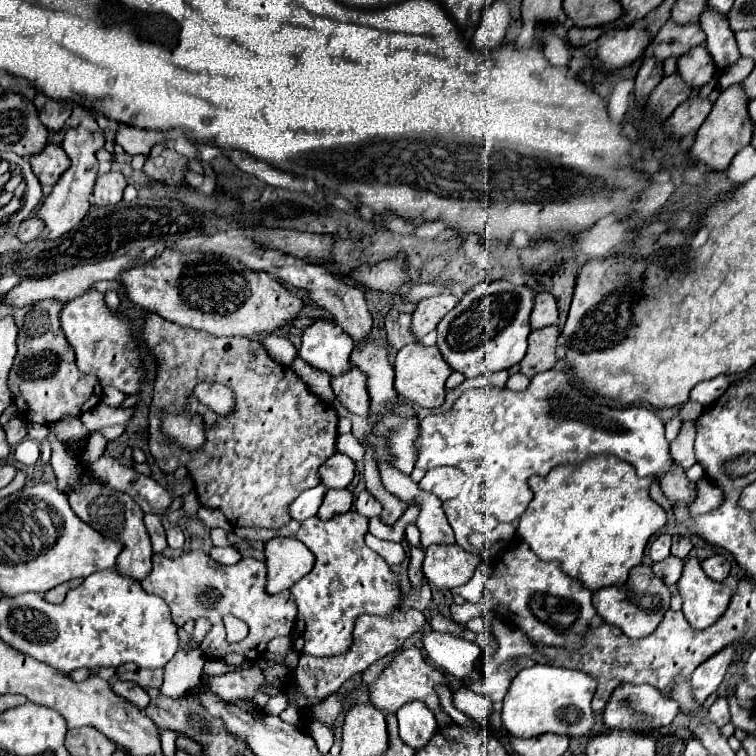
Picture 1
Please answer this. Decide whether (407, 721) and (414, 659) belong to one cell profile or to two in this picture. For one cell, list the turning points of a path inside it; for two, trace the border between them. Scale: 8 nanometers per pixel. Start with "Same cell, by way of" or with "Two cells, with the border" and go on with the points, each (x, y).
Two cells, with the border (396, 713), (404, 704), (420, 701), (434, 712), (440, 726)

